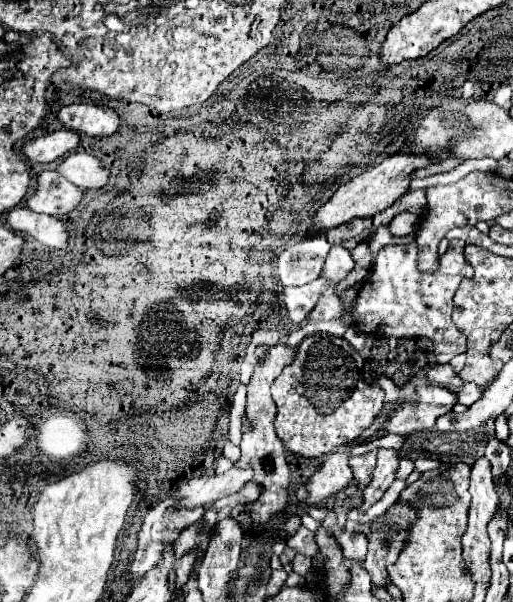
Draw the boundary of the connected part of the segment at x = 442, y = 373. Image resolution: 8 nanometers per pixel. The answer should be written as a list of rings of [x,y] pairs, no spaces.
[[[435,365],[433,369],[425,369],[425,375],[431,381],[431,385],[441,385],[451,391],[457,391],[457,387],[463,385],[461,377],[457,373],[453,373],[451,365]]]

